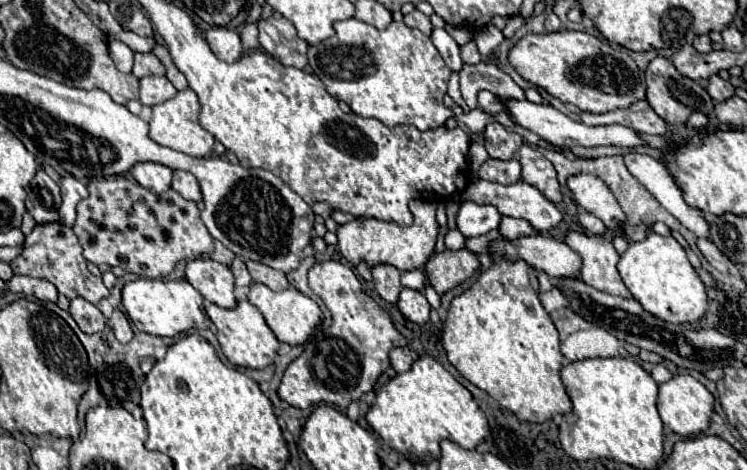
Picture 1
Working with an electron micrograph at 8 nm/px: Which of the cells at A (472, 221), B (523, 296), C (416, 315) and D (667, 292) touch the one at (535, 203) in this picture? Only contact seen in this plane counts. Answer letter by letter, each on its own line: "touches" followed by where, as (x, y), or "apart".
A: touches (485, 204)
B: apart
C: apart
D: apart

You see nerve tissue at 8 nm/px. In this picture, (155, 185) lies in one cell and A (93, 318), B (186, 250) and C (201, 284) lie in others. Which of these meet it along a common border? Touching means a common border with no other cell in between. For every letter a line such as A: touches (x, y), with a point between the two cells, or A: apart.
A: apart
B: touches (146, 188)
C: apart

